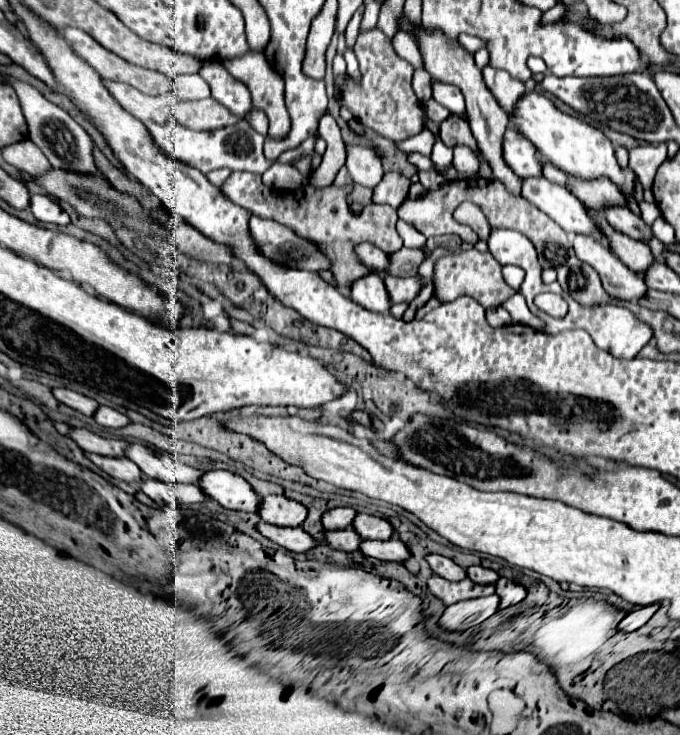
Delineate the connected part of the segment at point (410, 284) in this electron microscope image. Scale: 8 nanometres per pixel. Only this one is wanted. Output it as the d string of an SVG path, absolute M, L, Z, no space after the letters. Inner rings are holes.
M385 276L385 284L387 284L387 292L391 302L411 302L419 290L423 288L421 284L421 276L405 276L405 278L397 278L397 276Z

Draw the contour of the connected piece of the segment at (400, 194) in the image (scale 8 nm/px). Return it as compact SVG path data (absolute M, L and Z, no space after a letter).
M385 172L383 180L373 190L373 202L385 202L393 208L399 208L403 200L409 196L409 178L405 178L399 172Z

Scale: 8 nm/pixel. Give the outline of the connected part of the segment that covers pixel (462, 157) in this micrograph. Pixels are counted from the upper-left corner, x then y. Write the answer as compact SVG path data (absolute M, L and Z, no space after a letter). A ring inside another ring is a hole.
M455 146L453 148L453 166L461 174L473 174L479 170L479 154L471 152L467 146Z

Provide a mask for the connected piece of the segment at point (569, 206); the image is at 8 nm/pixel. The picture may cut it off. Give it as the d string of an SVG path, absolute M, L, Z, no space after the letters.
M527 178L523 182L521 194L541 212L553 218L565 232L591 236L593 240L607 244L603 232L599 232L599 224L587 214L585 204L577 196L571 196L567 188L557 186L545 178Z

